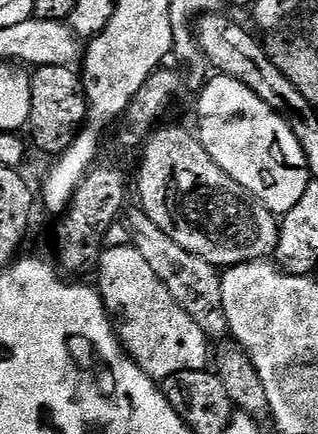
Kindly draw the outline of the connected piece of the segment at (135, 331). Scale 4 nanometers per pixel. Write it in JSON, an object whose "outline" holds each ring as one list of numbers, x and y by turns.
{"outline":[[135,246,105,248,99,263,99,291,126,352,145,373,164,378,183,370,202,370,211,360,211,344,203,330,171,298,165,283,151,270]]}

